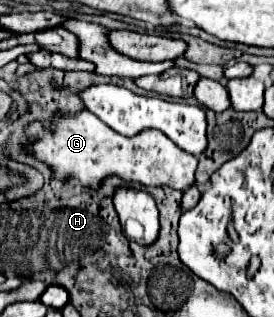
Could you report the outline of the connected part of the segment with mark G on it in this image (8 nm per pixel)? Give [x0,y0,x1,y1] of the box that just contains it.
[29,111,197,191]

